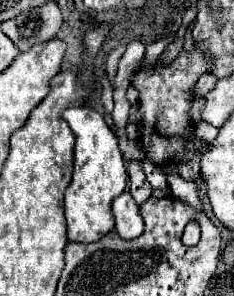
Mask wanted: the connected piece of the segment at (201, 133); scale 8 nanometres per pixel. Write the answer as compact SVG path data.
M201 120L201 122L195 124L195 134L197 134L201 140L205 140L205 142L213 142L215 136L217 136L217 128Z

